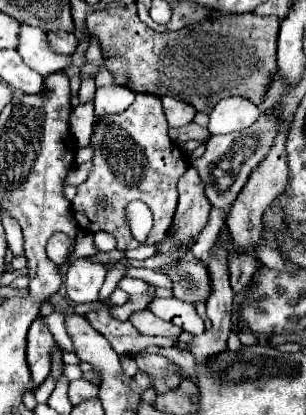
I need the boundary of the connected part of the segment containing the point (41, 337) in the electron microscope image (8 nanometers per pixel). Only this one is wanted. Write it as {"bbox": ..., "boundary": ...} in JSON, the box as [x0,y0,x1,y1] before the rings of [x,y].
{"bbox":[27,319,55,385],"boundary":[[[35,319],[27,337],[27,361],[31,369],[31,379],[41,385],[51,371],[51,351],[55,347],[55,339],[45,325],[43,319]]]}

